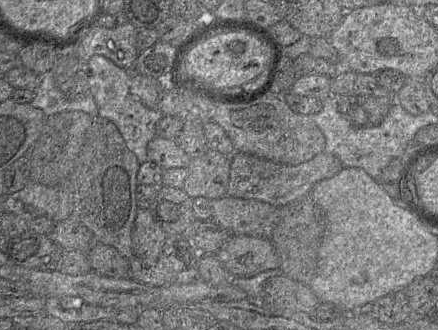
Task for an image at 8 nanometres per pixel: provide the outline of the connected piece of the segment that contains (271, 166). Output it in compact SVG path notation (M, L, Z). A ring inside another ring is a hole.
M321 152L299 165L279 164L250 154L234 153L231 156L230 177L225 196L254 199L283 207L310 193L316 183L332 178L343 168L342 162L337 157L326 152Z

